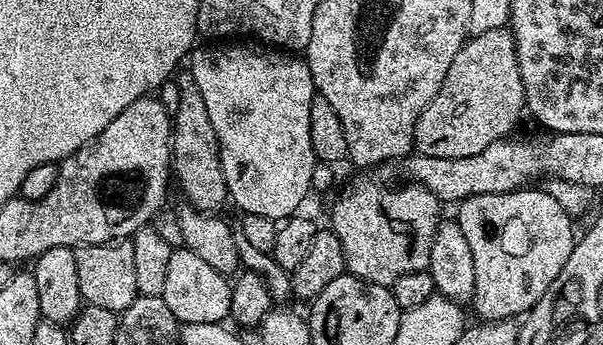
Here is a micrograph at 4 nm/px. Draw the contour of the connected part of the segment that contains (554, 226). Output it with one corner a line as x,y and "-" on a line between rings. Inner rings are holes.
528,186
519,188
516,192
501,194
477,194
473,198
462,201
458,205
457,221
464,231
465,239
469,242
469,251
473,254
473,271
475,294
473,305
480,321
510,320
522,317
530,312
539,301
541,294
549,290
553,278
561,274
561,266
569,262
569,254
577,242
577,232
573,218
545,190
538,192
538,187

